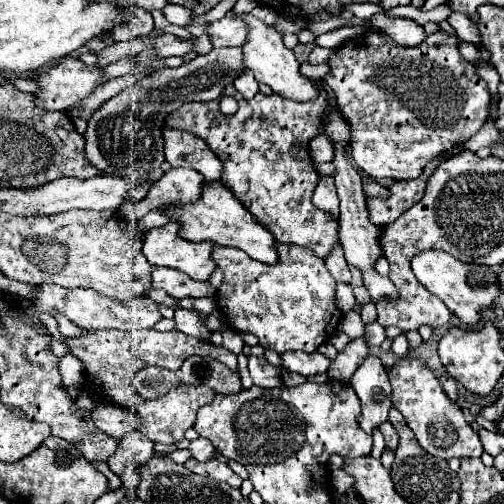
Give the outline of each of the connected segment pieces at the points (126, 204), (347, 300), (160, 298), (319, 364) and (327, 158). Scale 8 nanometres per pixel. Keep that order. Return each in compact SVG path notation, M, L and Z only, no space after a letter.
M171 167L147 193L145 201L123 201L119 211L131 221L141 219L149 211L165 205L165 203L185 203L197 199L203 185L203 175L189 167Z
M337 283L335 303L337 303L337 307L339 307L343 313L351 311L351 307L353 307L353 303L355 303L355 297L353 297L353 289L351 289L347 283Z
M151 288L147 292L147 296L158 304L169 305L169 307L175 307L175 299L169 299L169 295L165 295L165 291L161 289Z
M287 351L287 353L281 353L281 365L291 371L291 373L299 373L299 375L305 375L305 377L311 377L311 375L319 375L319 373L325 373L329 369L329 359L325 359L321 353L303 353L303 351Z
M320 134L309 143L309 154L315 162L331 162L334 158L334 144L330 137Z

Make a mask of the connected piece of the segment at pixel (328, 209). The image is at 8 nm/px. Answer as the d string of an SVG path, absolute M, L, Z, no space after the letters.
M321 177L315 193L313 193L313 205L325 213L329 213L331 217L339 217L339 199L337 199L337 191L335 191L335 183L333 177Z

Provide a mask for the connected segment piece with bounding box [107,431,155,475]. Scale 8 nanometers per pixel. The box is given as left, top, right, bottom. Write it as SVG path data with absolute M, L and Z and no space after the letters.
M133 431L127 437L123 437L115 449L115 453L109 457L107 465L115 475L123 475L125 467L129 463L141 463L145 465L149 459L155 457L153 441L147 439L143 433Z

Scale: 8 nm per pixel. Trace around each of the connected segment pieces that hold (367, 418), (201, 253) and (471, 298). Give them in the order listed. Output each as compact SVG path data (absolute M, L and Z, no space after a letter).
M369 355L353 373L351 387L361 401L361 415L357 417L359 427L371 435L381 423L389 421L391 409L391 385L383 363Z
M167 223L145 233L143 255L155 267L171 267L187 273L195 281L207 281L215 271L211 259L213 243L189 243L179 237L179 225Z
M425 251L413 257L413 273L421 285L425 285L433 295L437 295L451 313L455 313L461 323L473 327L479 323L483 311L499 297L499 279L497 273L487 265L469 265L449 257L443 251Z

